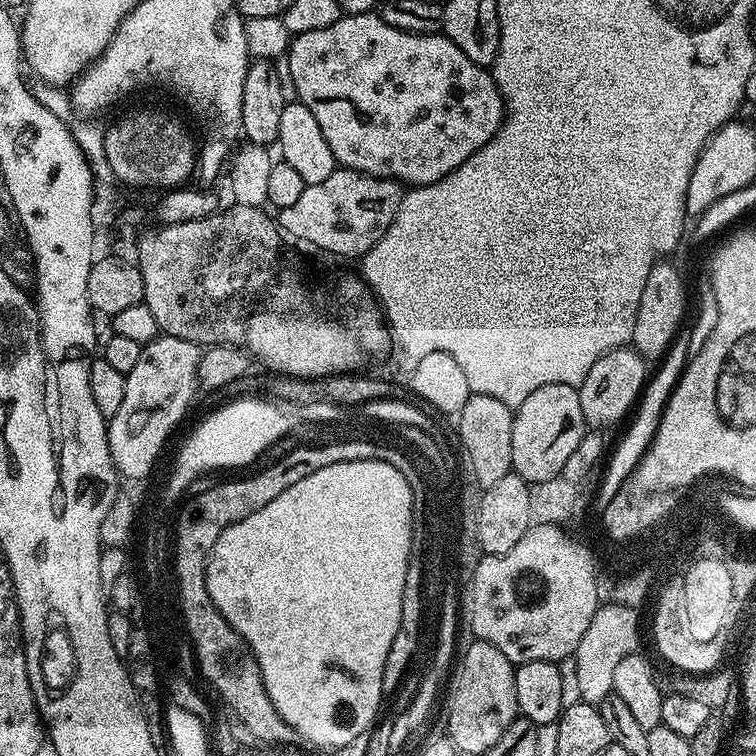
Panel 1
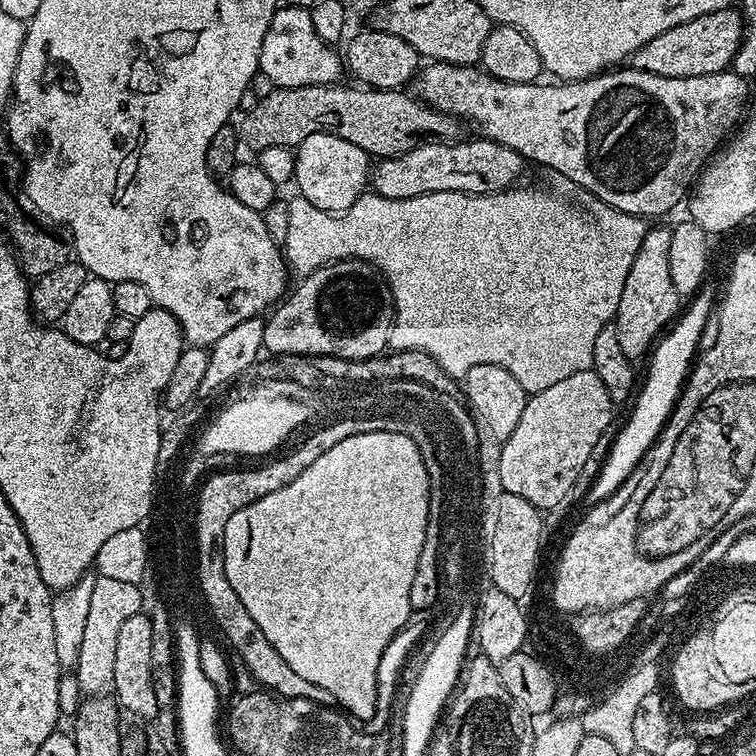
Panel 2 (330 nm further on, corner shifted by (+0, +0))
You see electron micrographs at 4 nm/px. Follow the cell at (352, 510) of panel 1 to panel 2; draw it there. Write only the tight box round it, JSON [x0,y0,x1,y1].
[226,431,429,722]

